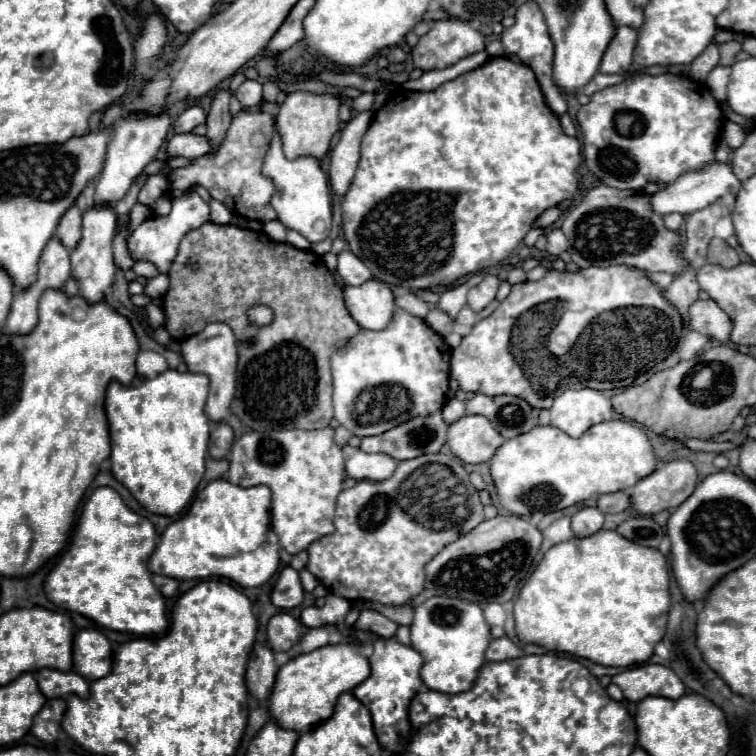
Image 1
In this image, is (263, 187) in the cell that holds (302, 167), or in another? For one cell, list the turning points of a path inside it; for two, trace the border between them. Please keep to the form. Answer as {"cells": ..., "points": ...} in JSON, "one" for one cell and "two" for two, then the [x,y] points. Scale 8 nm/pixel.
{"cells":"two","points":[[276,132],[264,158],[262,174],[274,181],[276,193],[271,199],[271,203],[276,211],[277,219]]}

